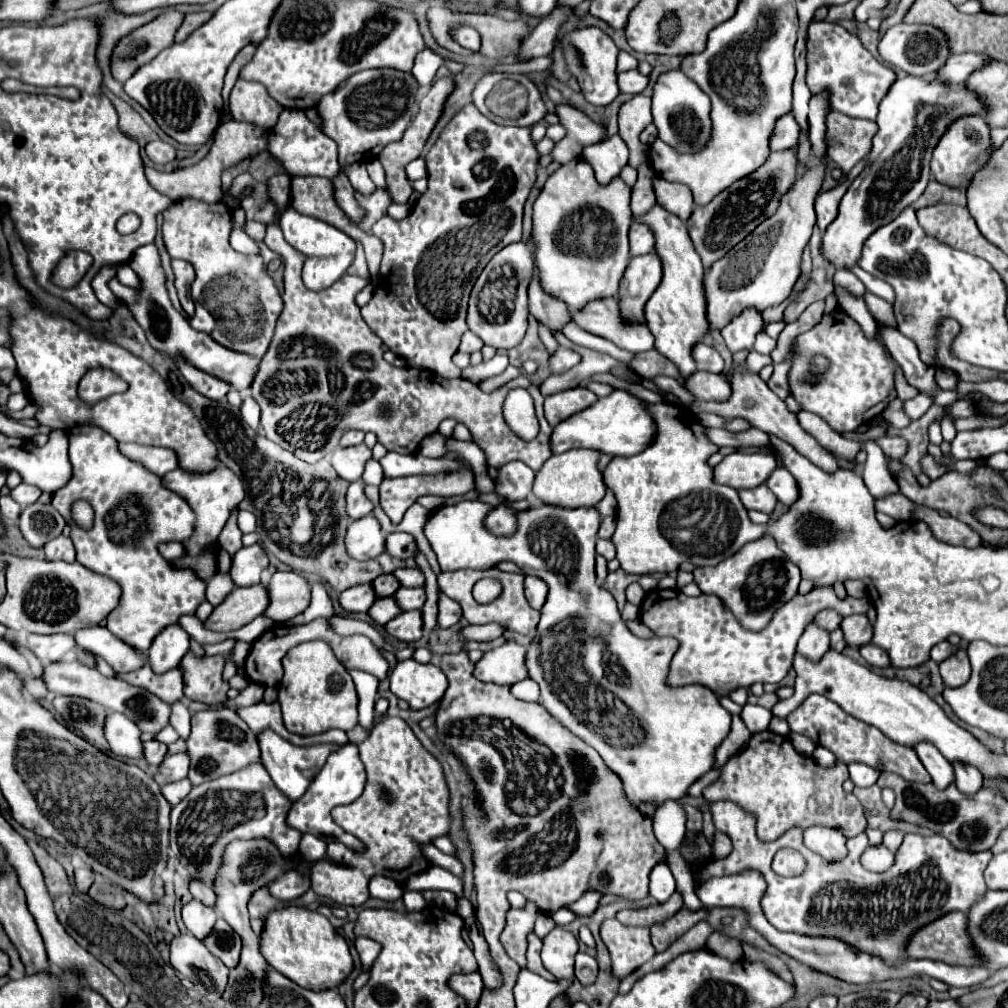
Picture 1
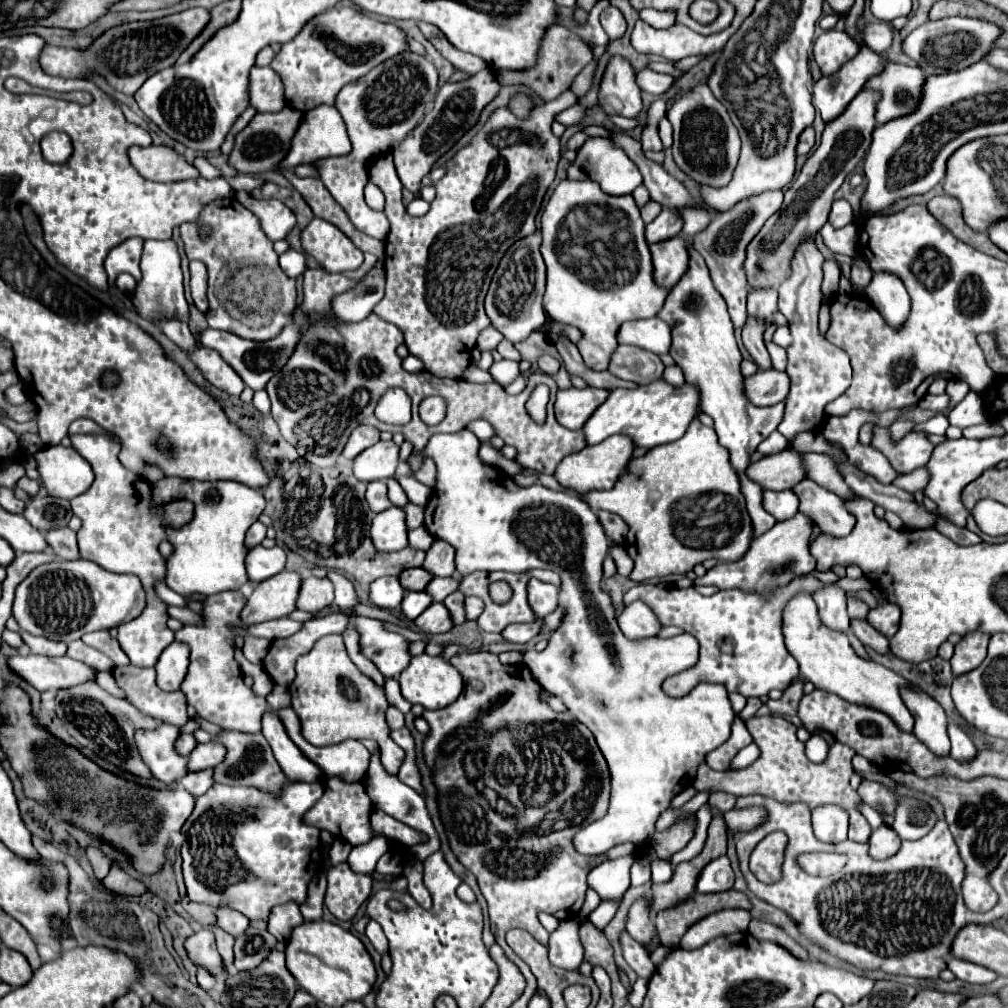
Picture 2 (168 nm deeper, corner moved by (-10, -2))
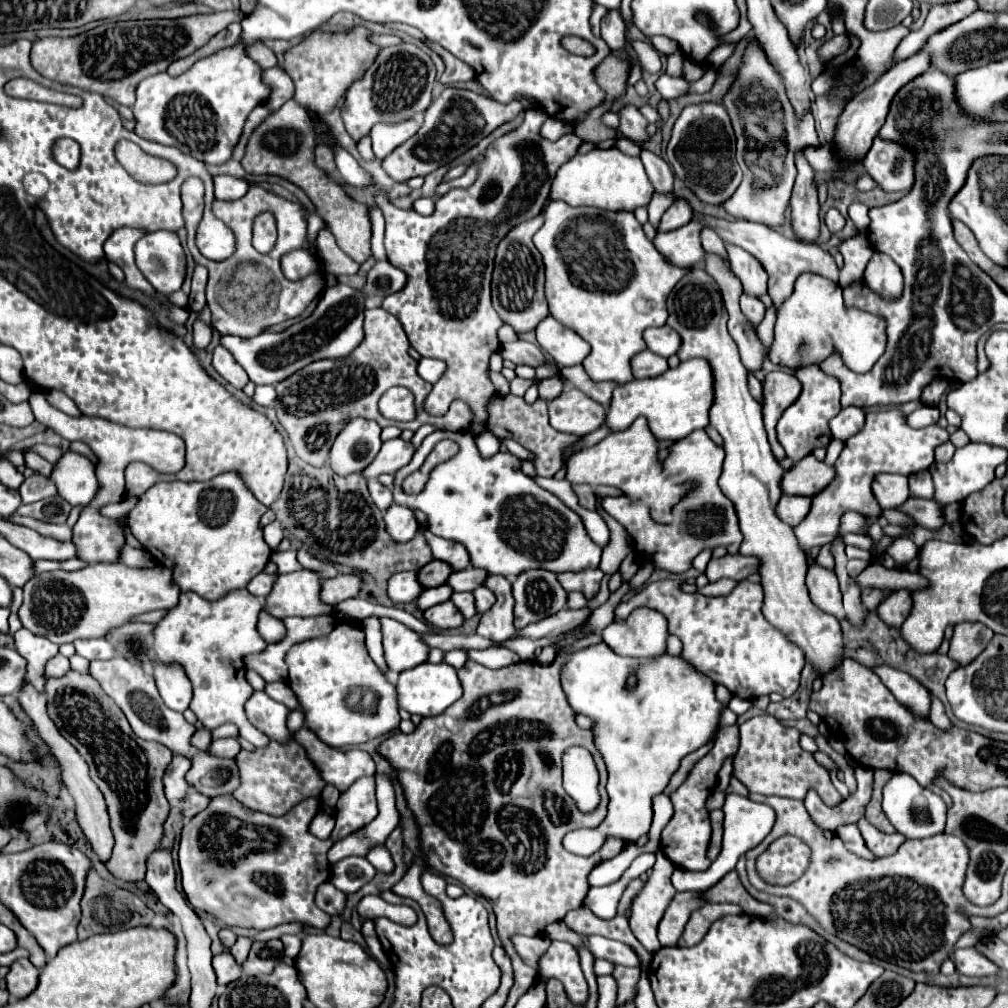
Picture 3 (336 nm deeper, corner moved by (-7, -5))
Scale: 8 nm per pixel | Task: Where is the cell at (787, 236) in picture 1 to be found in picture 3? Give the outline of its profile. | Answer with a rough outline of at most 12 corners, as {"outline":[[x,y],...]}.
{"outline":[[917,52],[847,102],[837,154],[863,158],[885,124],[893,94],[931,68]]}

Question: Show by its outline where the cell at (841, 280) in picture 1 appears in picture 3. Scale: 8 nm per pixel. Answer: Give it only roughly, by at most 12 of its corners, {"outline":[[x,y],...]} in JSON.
{"outline":[[865,236],[845,240],[839,284],[845,288],[863,278],[873,248]]}

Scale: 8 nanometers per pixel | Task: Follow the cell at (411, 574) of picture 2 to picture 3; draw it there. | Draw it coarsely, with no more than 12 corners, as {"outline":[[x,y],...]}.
{"outline":[[433,560],[419,572],[425,588],[445,584],[449,564]]}

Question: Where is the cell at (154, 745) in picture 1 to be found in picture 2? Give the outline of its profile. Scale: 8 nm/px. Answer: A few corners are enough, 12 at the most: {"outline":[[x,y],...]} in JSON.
{"outline":[[192,735],[176,739],[176,753],[188,757],[196,747]]}

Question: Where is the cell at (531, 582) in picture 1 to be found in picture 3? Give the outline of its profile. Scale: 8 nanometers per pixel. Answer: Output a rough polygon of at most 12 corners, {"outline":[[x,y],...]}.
{"outline":[[535,568],[513,580],[515,628],[565,608],[555,572]]}

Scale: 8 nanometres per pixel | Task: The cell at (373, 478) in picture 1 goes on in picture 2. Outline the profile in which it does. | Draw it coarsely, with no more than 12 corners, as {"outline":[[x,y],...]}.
{"outline":[[394,477],[386,479],[388,497],[396,507],[408,503],[404,489]]}

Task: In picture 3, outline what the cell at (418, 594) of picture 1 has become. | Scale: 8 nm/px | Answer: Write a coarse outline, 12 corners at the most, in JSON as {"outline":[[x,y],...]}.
{"outline":[[475,566],[453,572],[449,584],[455,592],[471,592],[489,574]]}

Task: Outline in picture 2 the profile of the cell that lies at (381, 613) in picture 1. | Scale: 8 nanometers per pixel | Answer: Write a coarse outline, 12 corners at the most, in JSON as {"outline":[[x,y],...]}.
{"outline":[[424,591],[406,593],[400,613],[414,621],[432,599]]}

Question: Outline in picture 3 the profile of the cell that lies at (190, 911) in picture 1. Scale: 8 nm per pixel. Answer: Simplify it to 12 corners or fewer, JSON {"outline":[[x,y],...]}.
{"outline":[[231,954],[213,956],[221,986],[237,980],[241,968]]}

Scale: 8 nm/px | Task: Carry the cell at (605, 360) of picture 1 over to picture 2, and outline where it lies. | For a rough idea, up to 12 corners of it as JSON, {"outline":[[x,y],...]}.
{"outline":[[618,345],[606,371],[638,385],[658,381],[664,365],[646,349]]}

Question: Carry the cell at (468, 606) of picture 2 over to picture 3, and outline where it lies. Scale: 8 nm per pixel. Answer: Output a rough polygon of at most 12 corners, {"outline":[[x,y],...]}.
{"outline":[[487,586],[473,590],[479,614],[489,610],[495,594]]}

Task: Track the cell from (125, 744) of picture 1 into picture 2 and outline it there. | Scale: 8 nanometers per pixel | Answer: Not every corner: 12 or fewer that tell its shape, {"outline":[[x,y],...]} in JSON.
{"outline":[[178,727],[136,731],[136,747],[152,775],[166,785],[186,773],[174,751]]}

